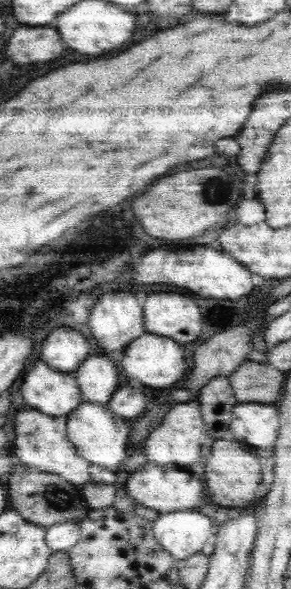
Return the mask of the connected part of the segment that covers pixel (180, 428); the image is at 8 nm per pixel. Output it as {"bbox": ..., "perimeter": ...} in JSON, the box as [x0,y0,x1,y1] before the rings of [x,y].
{"bbox":[142,399,206,469],"perimeter":[[[194,399],[173,405],[162,421],[163,423],[155,427],[151,431],[151,435],[142,443],[146,460],[157,465],[173,467],[181,467],[183,465],[185,469],[189,469],[190,466],[201,460],[200,439],[206,431],[204,430],[198,401]]]}

